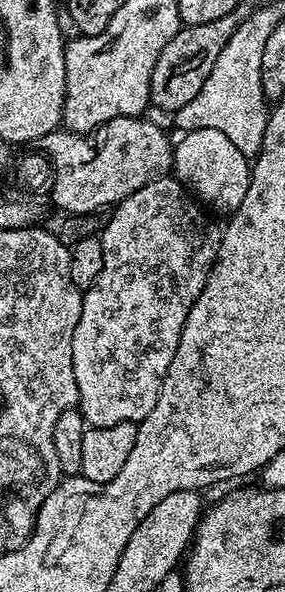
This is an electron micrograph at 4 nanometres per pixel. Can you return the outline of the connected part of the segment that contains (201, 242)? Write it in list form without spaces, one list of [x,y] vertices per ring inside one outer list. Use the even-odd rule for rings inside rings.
[[[163,177],[152,180],[148,185],[136,189],[123,203],[117,204],[110,212],[108,225],[102,230],[100,236],[104,249],[104,269],[100,269],[100,277],[82,296],[82,308],[80,309],[80,321],[76,325],[76,333],[72,333],[72,373],[76,373],[76,385],[78,386],[77,410],[82,412],[87,424],[92,427],[107,427],[117,423],[142,422],[148,413],[152,413],[156,405],[156,397],[160,397],[160,385],[168,373],[168,365],[172,365],[172,357],[176,357],[176,345],[180,345],[180,333],[184,329],[184,321],[188,321],[188,313],[192,305],[196,305],[196,297],[204,289],[208,281],[208,273],[218,256],[218,244],[220,231],[209,219],[211,216],[191,196],[185,187],[173,177]]]

